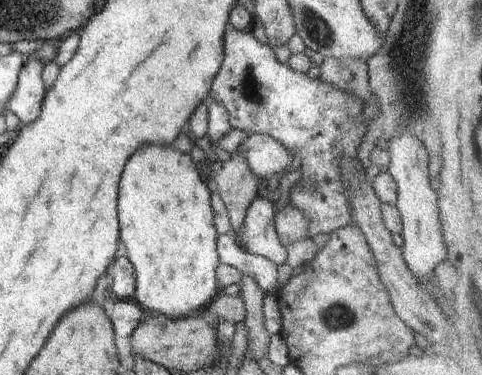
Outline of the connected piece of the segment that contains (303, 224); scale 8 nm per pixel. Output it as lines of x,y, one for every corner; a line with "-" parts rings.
292,204
282,208
274,218
276,233
284,247
308,236
308,220
302,212
294,210

